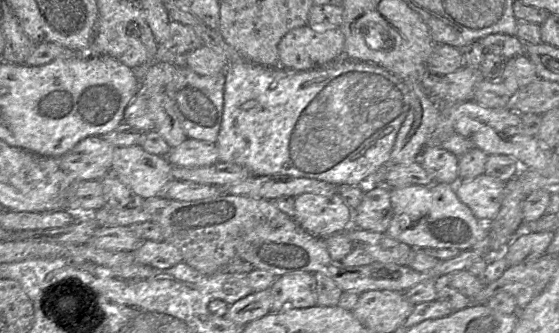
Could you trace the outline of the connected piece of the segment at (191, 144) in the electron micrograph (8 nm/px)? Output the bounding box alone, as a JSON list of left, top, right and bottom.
[165,138,219,167]

